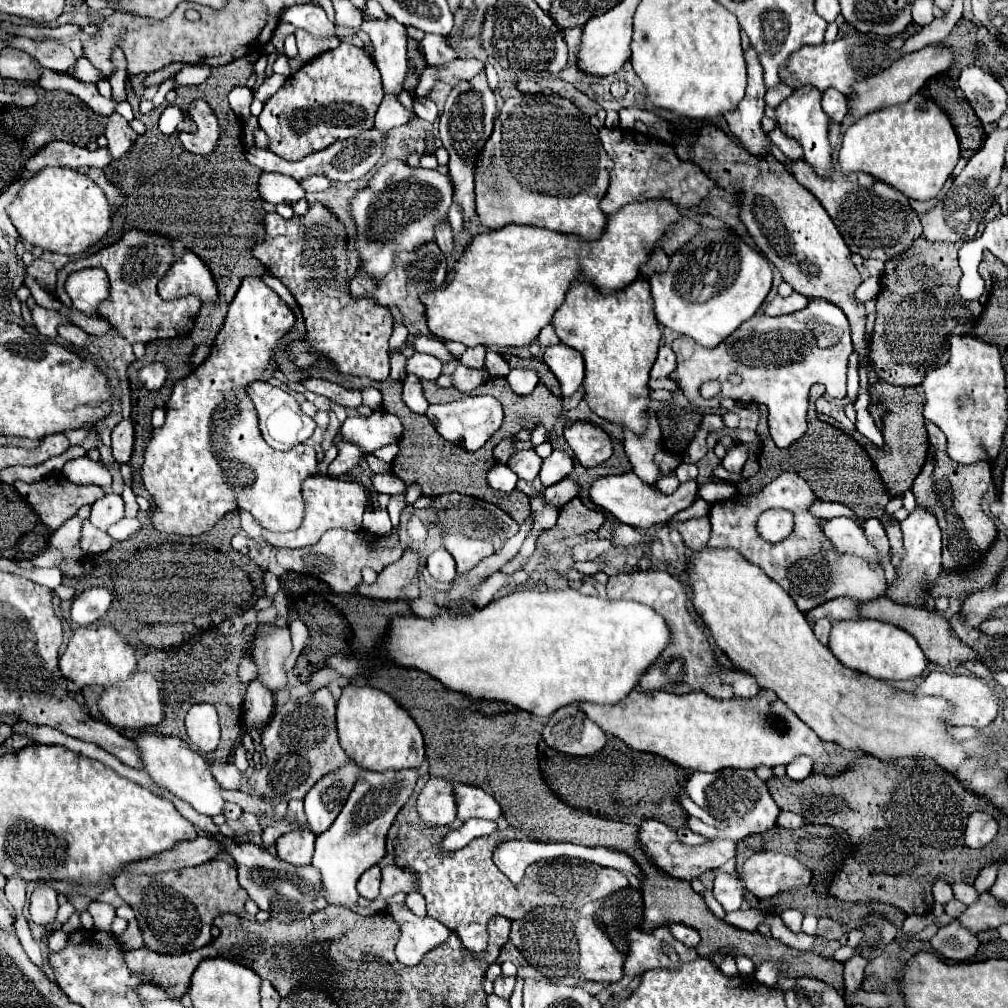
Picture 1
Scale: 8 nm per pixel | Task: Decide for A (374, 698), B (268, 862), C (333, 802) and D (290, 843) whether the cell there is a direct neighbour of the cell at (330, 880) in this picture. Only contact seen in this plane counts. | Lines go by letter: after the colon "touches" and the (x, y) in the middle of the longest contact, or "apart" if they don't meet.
A: touches (388, 768)
B: touches (321, 882)
C: touches (343, 804)
D: touches (314, 849)

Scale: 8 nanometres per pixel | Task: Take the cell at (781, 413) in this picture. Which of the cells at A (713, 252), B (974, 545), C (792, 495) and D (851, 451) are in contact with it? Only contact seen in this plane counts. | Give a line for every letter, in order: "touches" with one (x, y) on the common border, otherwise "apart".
A: touches (722, 340)
B: apart
C: apart
D: touches (806, 418)

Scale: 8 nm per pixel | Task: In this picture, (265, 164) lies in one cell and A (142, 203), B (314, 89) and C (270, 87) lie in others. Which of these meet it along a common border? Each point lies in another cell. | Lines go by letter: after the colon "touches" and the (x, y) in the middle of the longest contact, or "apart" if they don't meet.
A: touches (251, 163)
B: touches (317, 150)
C: apart

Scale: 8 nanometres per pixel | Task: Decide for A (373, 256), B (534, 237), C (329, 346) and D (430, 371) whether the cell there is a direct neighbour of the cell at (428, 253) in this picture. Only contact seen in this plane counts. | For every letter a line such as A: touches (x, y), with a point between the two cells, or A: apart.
A: touches (393, 260)
B: touches (426, 291)
C: touches (367, 298)
D: apart

